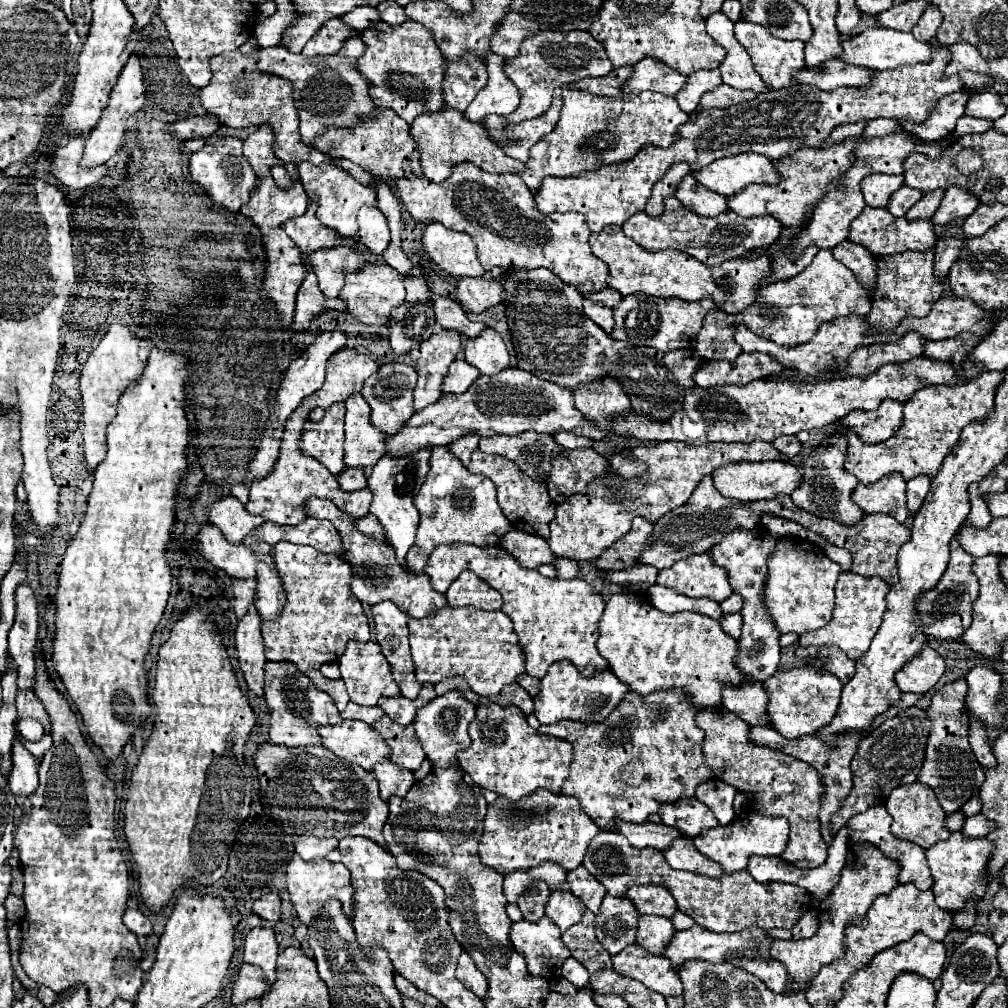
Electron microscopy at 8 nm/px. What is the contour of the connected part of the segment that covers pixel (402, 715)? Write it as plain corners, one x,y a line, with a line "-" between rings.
424,684
422,690
420,690
420,696
416,700
408,700
404,696
398,696
398,698
380,698
378,700
378,706
392,718
396,720
398,724
406,726
410,724
414,718
416,718
416,712
436,696
434,692
434,684

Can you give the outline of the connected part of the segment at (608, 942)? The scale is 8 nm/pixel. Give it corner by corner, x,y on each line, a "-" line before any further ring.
604,896
602,910
596,916
596,936
600,944
610,952
618,954
630,944
636,944
640,912
628,898

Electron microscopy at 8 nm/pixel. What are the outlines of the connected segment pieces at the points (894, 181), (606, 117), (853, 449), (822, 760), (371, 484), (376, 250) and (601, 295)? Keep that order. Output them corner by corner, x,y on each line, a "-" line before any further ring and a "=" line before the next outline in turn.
870,174
860,182
860,190
864,194
864,200
872,208
886,208
892,194
904,186
904,174
892,176
892,174
=
564,88
564,106
556,128
530,148
530,160
524,164
520,178
528,188
540,188
546,176
568,178
592,172
602,166
632,160
640,148
654,144
668,148
678,126
688,122
688,114
672,96
658,92
620,94
616,98
600,98
580,90
=
984,372
976,380
956,386
932,386
922,388
904,404
904,422
896,430
894,436
880,444
866,444
860,436
856,436
854,428
842,426
840,432
848,442
844,468
854,474
862,484
878,482
882,476
898,472
904,480
910,480
918,474
936,476
944,458
956,446
960,432
972,420
982,420
992,410
992,400
996,392
996,380
1000,380
1000,372
=
902,694
902,698
900,698
896,704
892,704
884,714
878,714
878,716
872,720
872,726
870,726
866,732
856,732
856,730
852,730
852,732
840,732
840,736
834,736
830,742
822,740
822,738
816,736
816,734
802,736
802,738
798,738
798,740
790,740
790,738
784,738
780,732
776,732
776,730
772,730
772,728
762,728
762,726
754,726
752,732
750,732
750,738
752,738
752,742
756,742
756,744
764,744
764,746
776,748
776,750
780,750
780,752
786,752
786,754
790,754
790,756
794,756
794,758
798,758
798,760
804,760
804,762
812,764
812,766
820,772
820,776
822,776
824,782
828,784
826,796
824,796
824,800
822,800
820,824
822,824
822,838
824,838
824,842
830,846
832,840
834,840
834,836
836,836
836,832
830,830
830,818
832,818
832,814
836,814
836,812
842,808
844,800
848,798
848,794
850,794
850,790
852,790
850,760
852,760
854,754
858,752
860,740
866,738
866,736
876,728
876,724
882,724
882,722
888,720
888,718
894,718
898,712
902,712
902,710
914,706
914,704
916,704
918,700
922,700
922,698
924,698
924,696
920,696
920,694
=
420,448
420,450
416,450
408,456
400,456
400,458
384,454
368,476
368,488
374,494
370,512
384,526
388,542
394,546
396,558
398,558
400,566
404,566
404,568
406,568
404,558
406,558
406,552
410,550
410,546
414,544
414,536
416,536
416,528
418,528
418,520
420,520
420,516
412,504
412,498
426,480
426,474
430,470
430,454
432,454
432,448
=
362,206
358,210
358,236
372,254
382,254
390,242
388,220
378,206
=
606,288
602,292
592,292
592,294
584,294
584,296
592,298
592,300
598,300
598,302
604,302
610,308
616,308
620,304
620,300
622,300
622,294
618,290
614,290
614,288

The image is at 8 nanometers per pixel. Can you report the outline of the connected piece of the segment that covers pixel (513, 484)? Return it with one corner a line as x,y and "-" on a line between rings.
474,450
472,460
468,464
468,470
472,474
488,476
496,484
498,504
500,504
502,512
508,516
508,520
512,522
514,528
520,528
524,532
532,532
532,534
548,540
548,522
554,518
556,504
550,500
550,496
548,496
548,492
542,484
536,484
530,476
524,476
524,472
520,472
516,462
512,462
504,456
484,454
482,450

